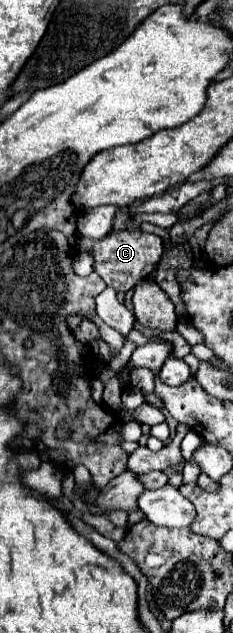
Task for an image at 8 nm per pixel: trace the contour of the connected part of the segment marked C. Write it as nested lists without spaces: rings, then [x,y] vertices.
[[[122,230],[122,232],[108,232],[102,240],[98,240],[92,248],[90,254],[94,258],[94,272],[104,280],[106,286],[118,290],[118,292],[128,292],[134,288],[136,282],[140,282],[142,278],[150,276],[154,272],[154,268],[158,266],[160,258],[162,258],[164,246],[162,240],[154,234],[142,232],[142,230]]]

